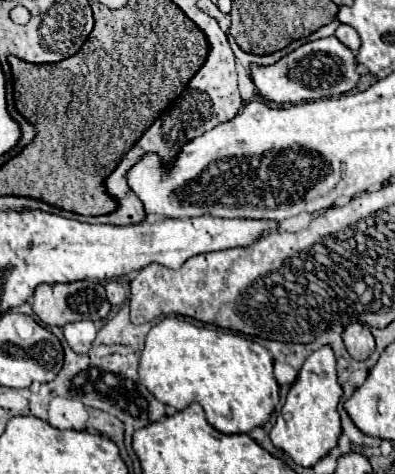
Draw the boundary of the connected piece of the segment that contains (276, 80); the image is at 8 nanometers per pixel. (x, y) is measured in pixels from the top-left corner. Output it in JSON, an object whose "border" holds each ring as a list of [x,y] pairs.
{"border":[[[325,37],[319,41],[309,41],[303,43],[299,49],[293,53],[285,55],[281,61],[269,67],[251,67],[251,77],[253,83],[263,99],[269,99],[273,103],[299,103],[299,101],[315,101],[323,97],[337,97],[359,83],[359,73],[357,73],[357,59],[355,53],[343,45],[337,37]]]}

